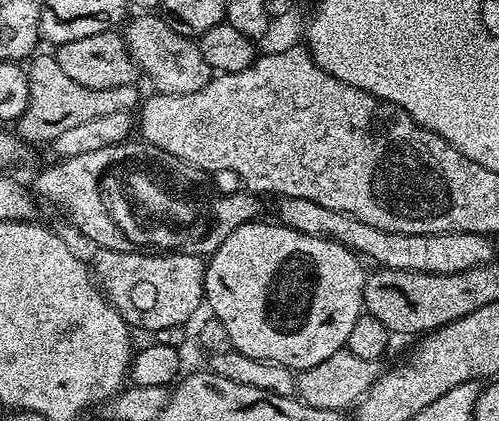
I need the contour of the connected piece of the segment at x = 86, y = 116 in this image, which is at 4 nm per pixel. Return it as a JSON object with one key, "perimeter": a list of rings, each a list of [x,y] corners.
{"perimeter":[[[36,53],[27,66],[29,76],[29,108],[19,117],[17,133],[24,143],[43,142],[50,144],[61,132],[81,124],[81,120],[94,120],[97,116],[109,116],[109,112],[134,111],[140,105],[141,93],[138,85],[90,90],[85,84],[65,76],[61,64],[57,64],[54,53]]]}

